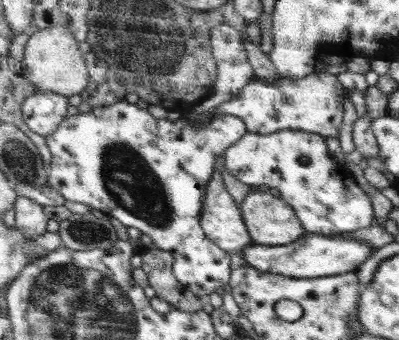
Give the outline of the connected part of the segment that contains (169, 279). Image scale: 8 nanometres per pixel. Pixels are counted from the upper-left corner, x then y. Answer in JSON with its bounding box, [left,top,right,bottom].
[141,249,203,312]

